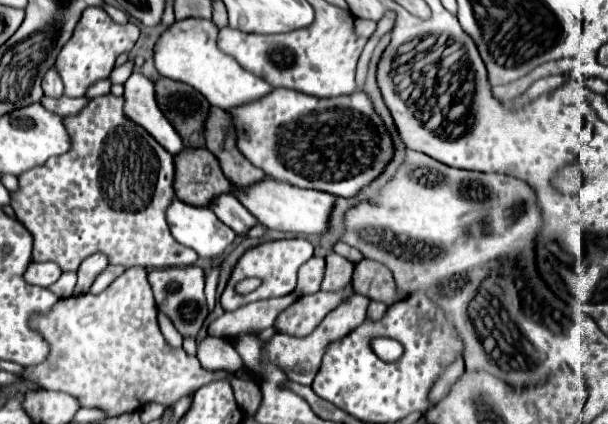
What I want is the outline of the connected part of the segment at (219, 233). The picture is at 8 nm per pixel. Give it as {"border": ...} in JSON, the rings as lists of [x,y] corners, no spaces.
{"border":[[[174,199],[166,209],[166,221],[174,239],[204,259],[222,255],[236,237],[208,207],[190,207],[180,199]]]}

